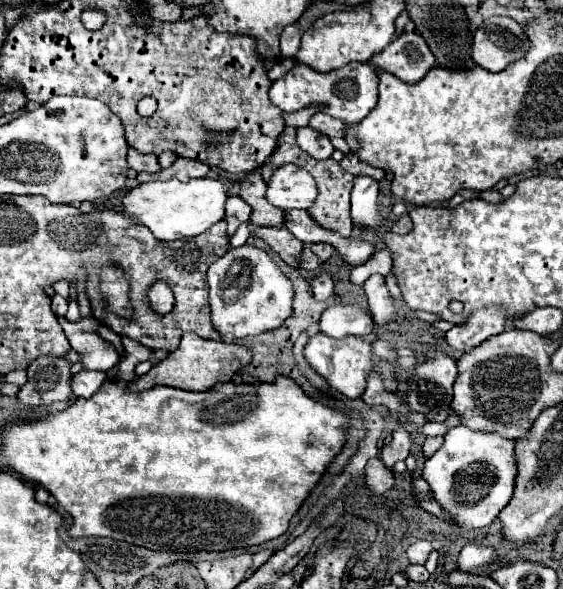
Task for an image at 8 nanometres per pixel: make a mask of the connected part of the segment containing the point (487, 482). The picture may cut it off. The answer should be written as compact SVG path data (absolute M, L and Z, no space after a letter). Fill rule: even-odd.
M464 425L444 435L444 445L426 461L422 471L434 499L464 529L482 529L496 519L514 493L516 475L514 441L500 437L500 433L474 433Z

